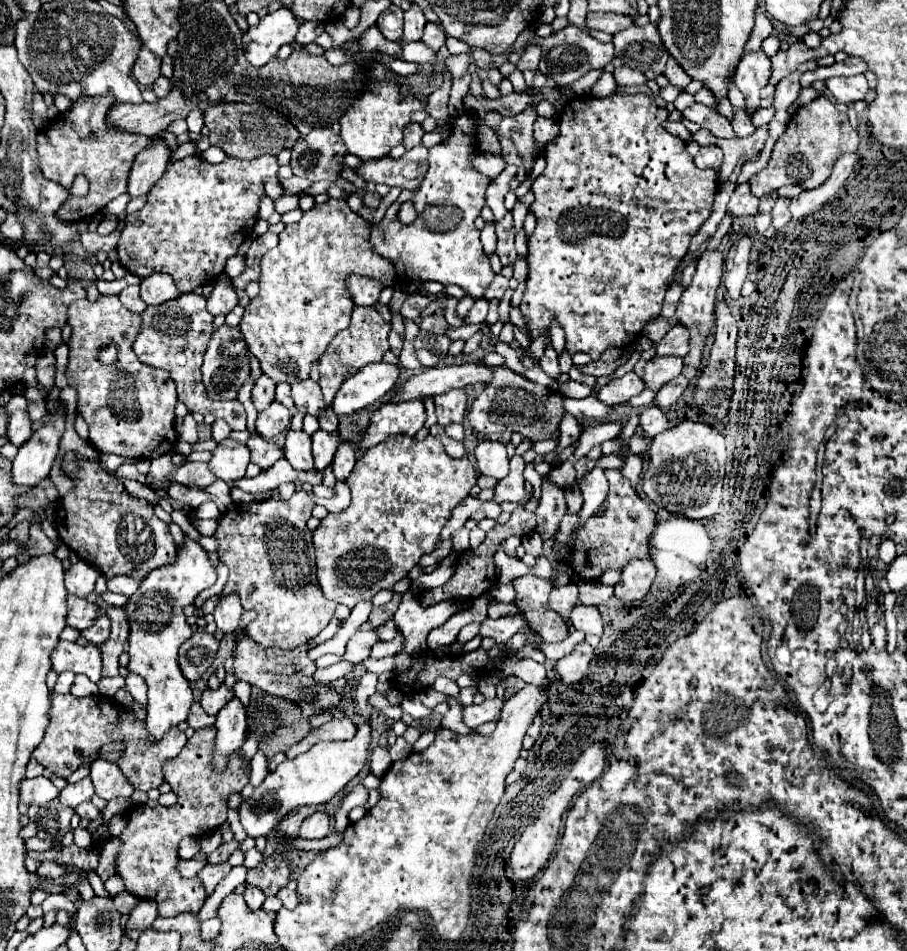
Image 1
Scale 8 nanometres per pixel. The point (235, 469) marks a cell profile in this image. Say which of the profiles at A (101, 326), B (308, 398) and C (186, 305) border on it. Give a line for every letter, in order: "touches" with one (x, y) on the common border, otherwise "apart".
A: apart
B: apart
C: touches (237, 440)

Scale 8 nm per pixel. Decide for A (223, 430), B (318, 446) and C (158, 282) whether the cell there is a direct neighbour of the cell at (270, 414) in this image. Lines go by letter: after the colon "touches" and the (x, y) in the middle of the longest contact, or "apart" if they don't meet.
A: apart
B: apart
C: apart

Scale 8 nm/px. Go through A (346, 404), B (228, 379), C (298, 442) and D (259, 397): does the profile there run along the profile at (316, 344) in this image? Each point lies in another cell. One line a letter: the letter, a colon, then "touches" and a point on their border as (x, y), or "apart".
A: apart
B: touches (243, 337)
C: apart
D: touches (270, 378)

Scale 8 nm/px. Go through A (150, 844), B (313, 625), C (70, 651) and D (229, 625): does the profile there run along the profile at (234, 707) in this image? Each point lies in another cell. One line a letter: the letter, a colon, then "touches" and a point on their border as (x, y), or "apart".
A: touches (213, 751)
B: apart
C: apart
D: apart

